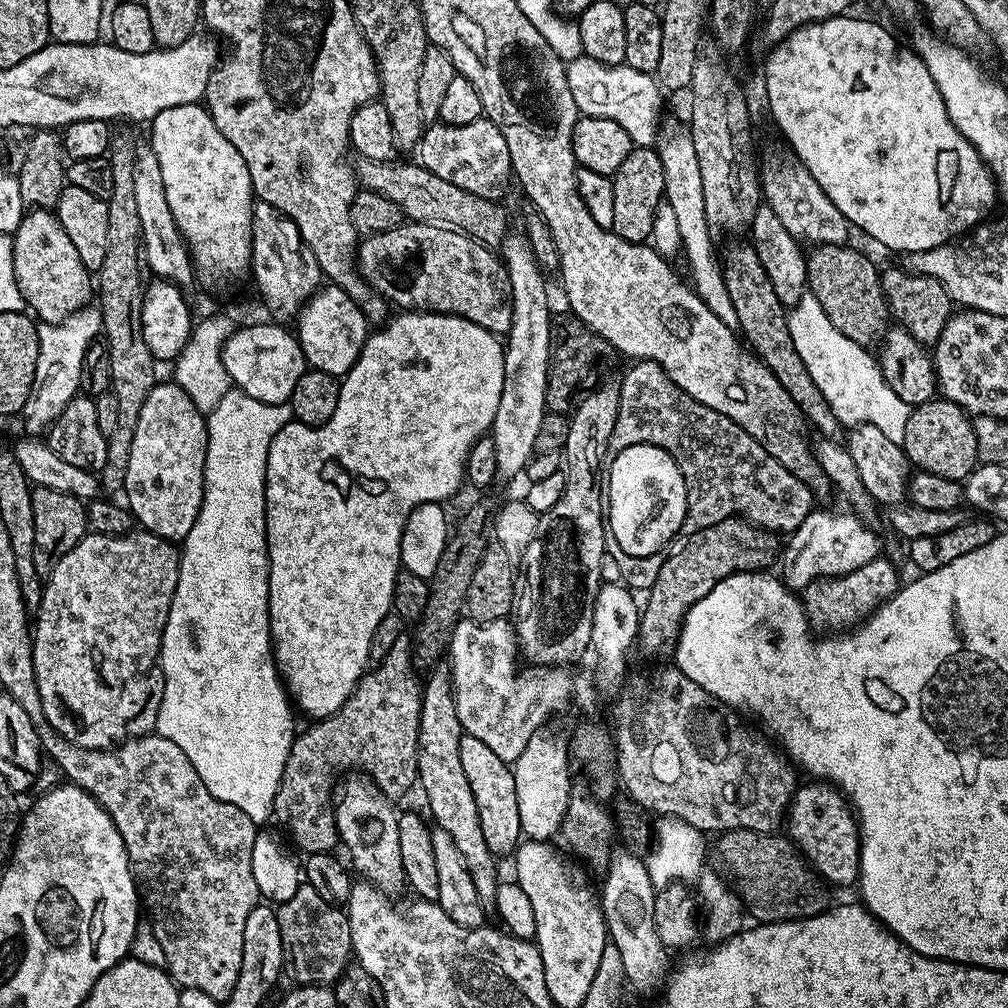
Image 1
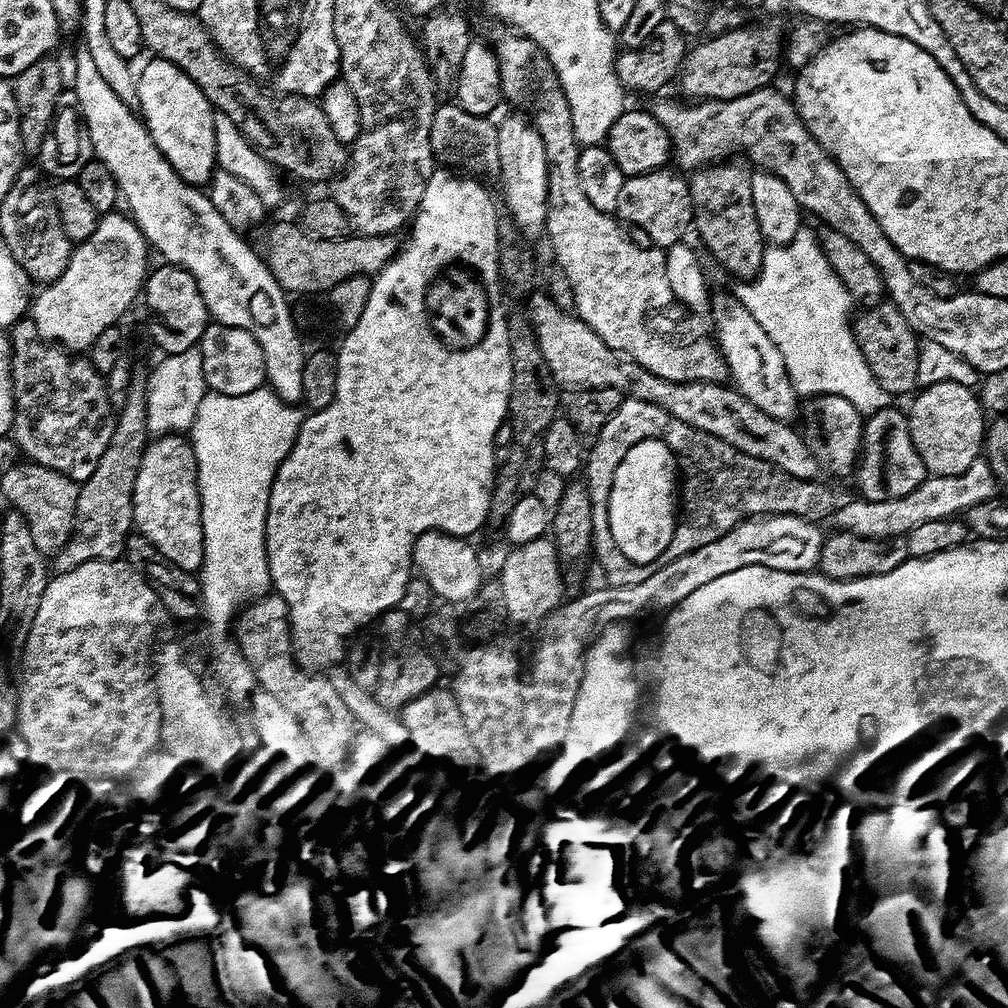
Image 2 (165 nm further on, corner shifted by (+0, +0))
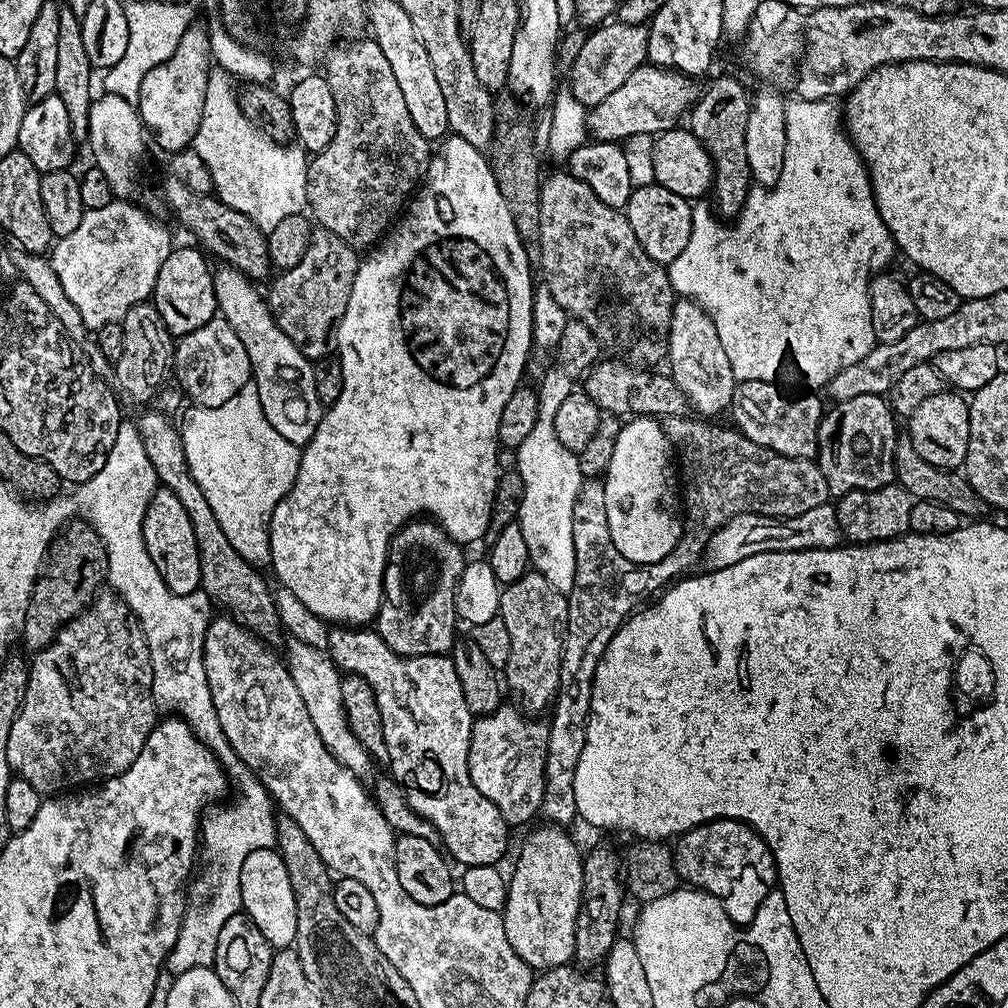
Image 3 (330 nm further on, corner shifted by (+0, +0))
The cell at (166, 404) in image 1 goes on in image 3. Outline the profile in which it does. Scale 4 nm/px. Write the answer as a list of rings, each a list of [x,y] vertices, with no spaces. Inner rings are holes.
[[[157,487],[156,493],[150,498],[141,536],[146,538],[150,562],[158,566],[158,574],[174,594],[190,596],[200,588],[198,542],[194,542],[194,526],[190,526],[190,517],[186,514],[186,509],[170,489]]]

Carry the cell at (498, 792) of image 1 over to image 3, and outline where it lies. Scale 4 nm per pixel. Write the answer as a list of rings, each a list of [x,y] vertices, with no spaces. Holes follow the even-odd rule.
[[[336,626],[329,631],[328,636],[327,651],[333,664],[341,673],[361,676],[370,690],[374,690],[388,751],[386,764],[392,767],[391,779],[403,788],[409,806],[432,825],[435,835],[440,835],[439,843],[443,851],[453,861],[456,859],[460,866],[473,868],[487,864],[499,865],[508,848],[510,826],[502,814],[498,814],[498,806],[494,806],[490,798],[483,796],[472,785],[468,773],[468,751],[474,717],[466,706],[466,698],[462,698],[462,682],[458,682],[454,662],[447,655],[397,656],[390,646],[386,646],[386,642],[382,642],[380,635],[368,626]]]

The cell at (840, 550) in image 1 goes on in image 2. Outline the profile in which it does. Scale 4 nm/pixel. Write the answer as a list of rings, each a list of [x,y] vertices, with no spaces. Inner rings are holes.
[[[981,458],[970,462],[970,467],[962,470],[962,474],[945,476],[929,474],[920,486],[914,486],[910,494],[900,498],[889,500],[855,498],[856,500],[848,500],[845,504],[843,501],[834,512],[835,527],[845,532],[879,540],[887,536],[904,536],[914,526],[922,526],[922,522],[934,522],[934,518],[947,520],[959,517],[967,512],[970,506],[993,499],[997,492],[996,475],[993,474],[987,459]]]

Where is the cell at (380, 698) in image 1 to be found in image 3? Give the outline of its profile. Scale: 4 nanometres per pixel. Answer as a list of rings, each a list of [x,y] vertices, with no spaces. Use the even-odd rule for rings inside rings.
[[[417,518],[394,534],[388,547],[388,565],[384,571],[384,600],[374,621],[374,630],[397,656],[443,656],[451,653],[458,639],[458,610],[454,606],[454,598],[466,563],[464,552],[460,543],[428,518]]]

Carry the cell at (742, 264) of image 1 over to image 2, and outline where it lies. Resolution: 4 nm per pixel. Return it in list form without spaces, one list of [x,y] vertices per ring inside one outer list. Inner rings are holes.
[[[725,158],[714,164],[705,164],[695,169],[687,177],[690,198],[692,199],[692,222],[694,232],[700,235],[704,248],[729,272],[737,276],[737,281],[755,280],[762,266],[766,241],[758,226],[758,217],[754,215],[754,194],[750,194],[750,182],[753,169],[747,163],[739,164],[739,159]]]

